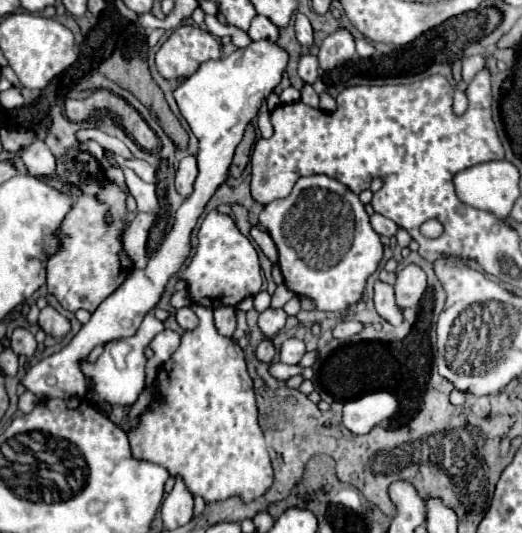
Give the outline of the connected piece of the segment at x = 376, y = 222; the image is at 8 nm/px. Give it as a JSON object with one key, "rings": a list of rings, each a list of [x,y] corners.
{"rings":[[[373,213],[373,215],[371,215],[371,227],[373,227],[379,235],[385,235],[385,237],[395,235],[397,229],[399,229],[391,219],[387,219],[387,217],[379,215],[379,213]]]}

